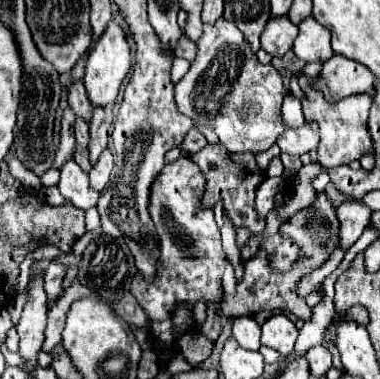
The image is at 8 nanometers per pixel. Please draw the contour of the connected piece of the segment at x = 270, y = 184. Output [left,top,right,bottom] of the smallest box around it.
[256,178,284,216]

